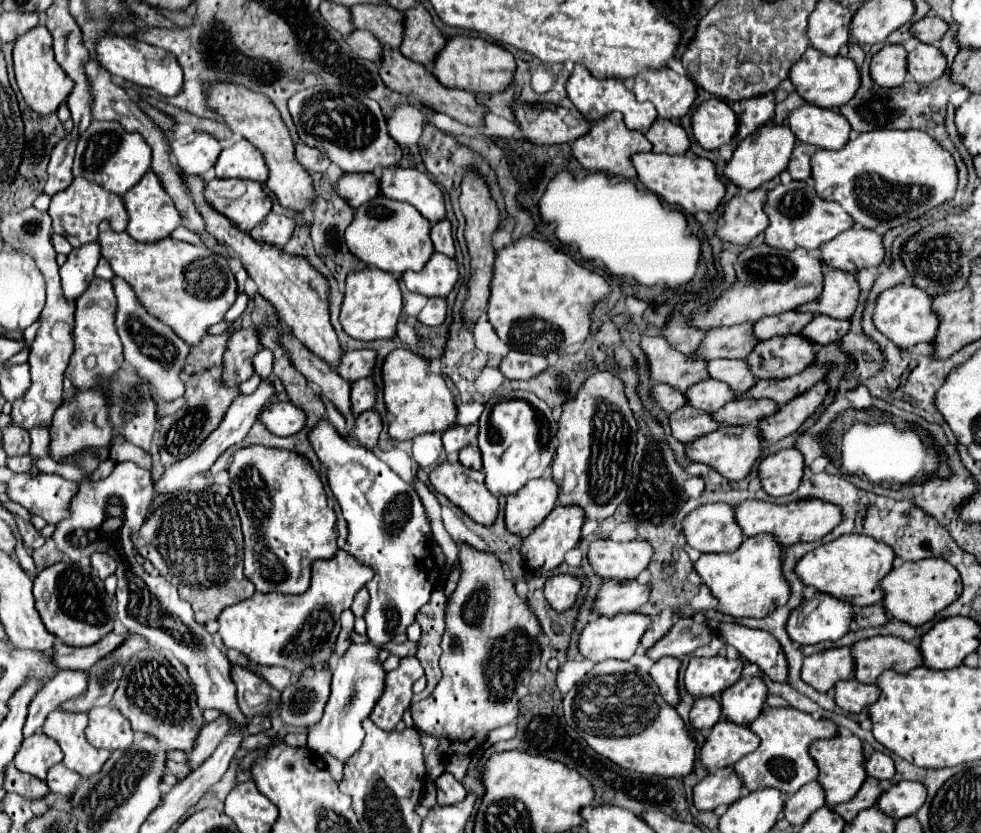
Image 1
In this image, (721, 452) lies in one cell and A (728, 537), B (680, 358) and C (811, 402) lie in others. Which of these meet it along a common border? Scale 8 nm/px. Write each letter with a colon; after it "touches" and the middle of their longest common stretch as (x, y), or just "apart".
A: apart
B: apart
C: touches (761, 433)

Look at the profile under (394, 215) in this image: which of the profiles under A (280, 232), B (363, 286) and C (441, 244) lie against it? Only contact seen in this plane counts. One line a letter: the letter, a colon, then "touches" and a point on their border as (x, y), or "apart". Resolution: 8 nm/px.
A: apart
B: touches (378, 269)
C: touches (431, 239)

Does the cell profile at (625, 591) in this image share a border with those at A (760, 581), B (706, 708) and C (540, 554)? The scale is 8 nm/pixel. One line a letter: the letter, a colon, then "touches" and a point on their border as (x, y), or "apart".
A: apart
B: apart
C: apart

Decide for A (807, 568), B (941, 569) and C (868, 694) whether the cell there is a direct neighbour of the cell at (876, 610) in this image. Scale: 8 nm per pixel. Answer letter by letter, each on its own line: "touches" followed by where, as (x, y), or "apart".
A: touches (867, 605)
B: touches (885, 609)
C: apart

